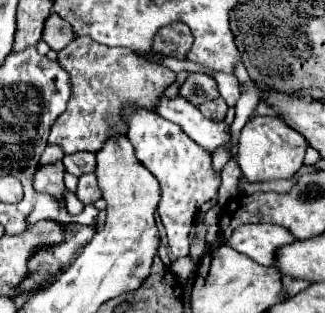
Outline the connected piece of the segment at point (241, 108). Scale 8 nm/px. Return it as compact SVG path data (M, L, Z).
M240 62L236 65L234 74L244 86L244 92L242 92L235 105L234 121L230 125L233 143L237 143L241 129L245 126L247 121L249 121L260 98L259 90L257 89L255 82L249 77L243 63Z

